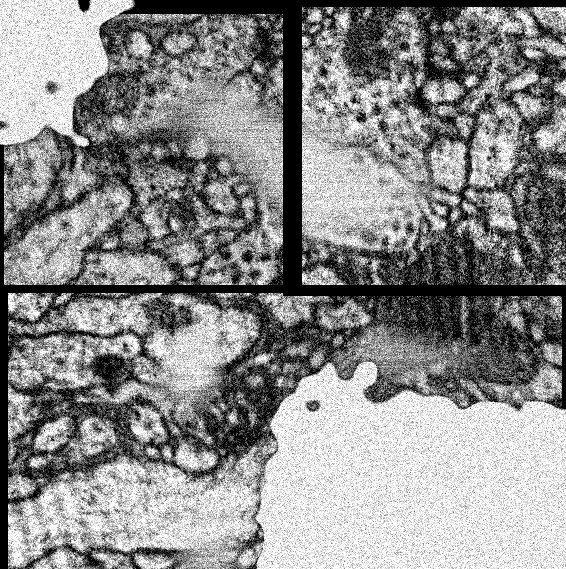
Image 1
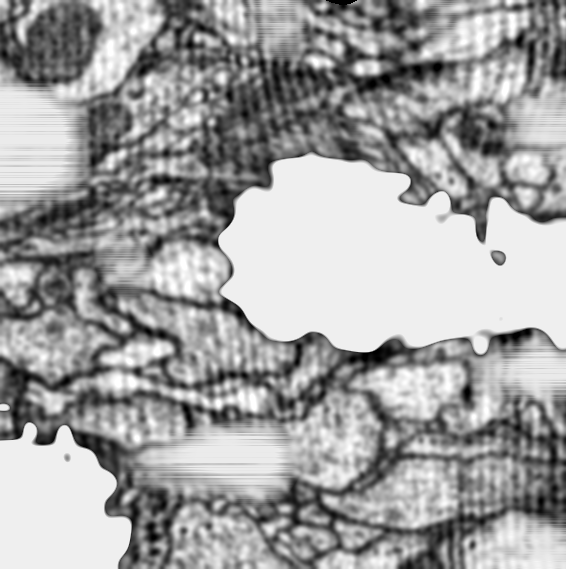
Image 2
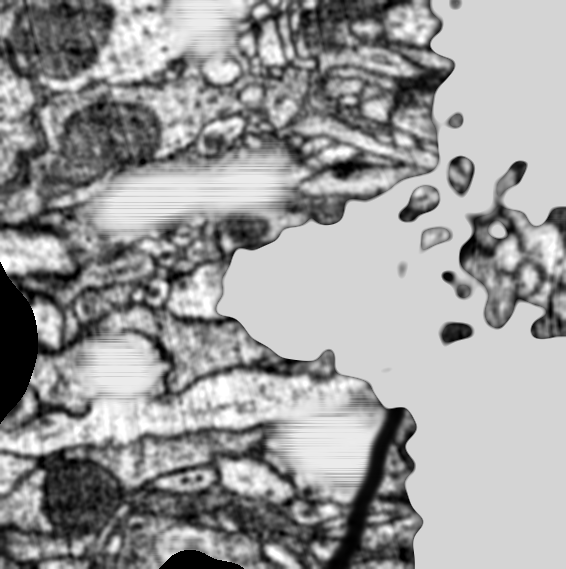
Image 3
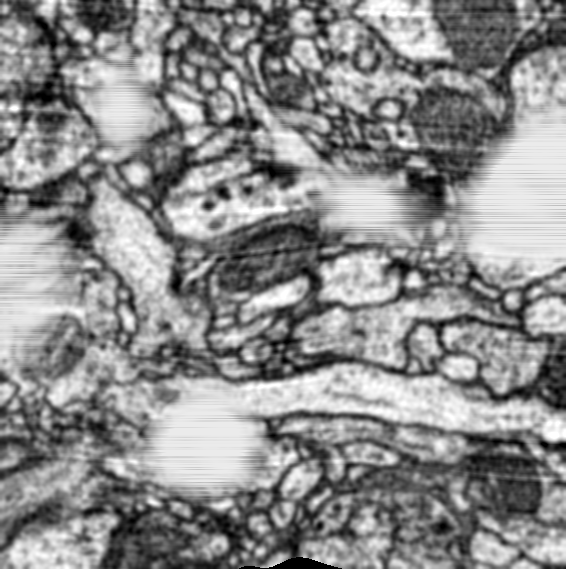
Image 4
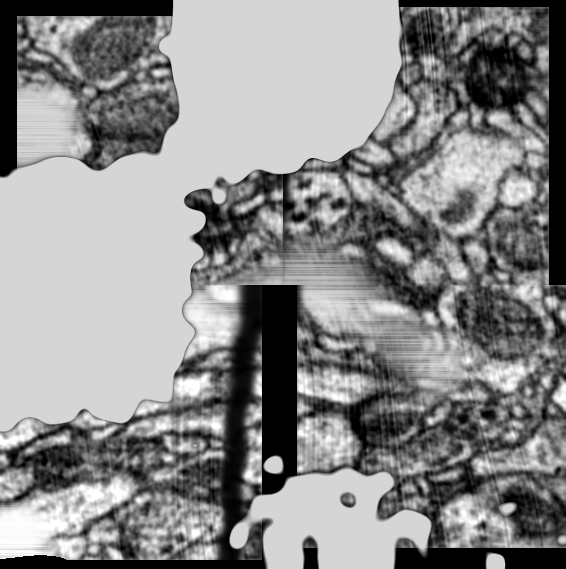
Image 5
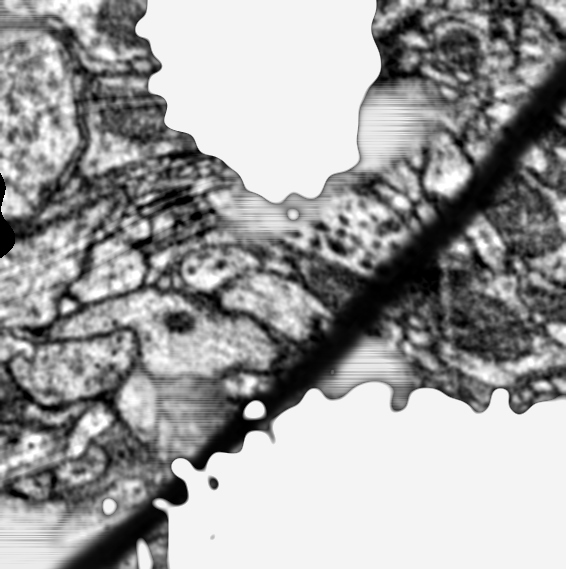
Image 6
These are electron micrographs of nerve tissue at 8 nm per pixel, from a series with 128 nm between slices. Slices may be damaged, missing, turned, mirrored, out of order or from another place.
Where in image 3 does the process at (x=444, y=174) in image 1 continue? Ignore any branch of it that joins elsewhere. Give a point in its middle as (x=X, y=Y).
(x=410, y=21)

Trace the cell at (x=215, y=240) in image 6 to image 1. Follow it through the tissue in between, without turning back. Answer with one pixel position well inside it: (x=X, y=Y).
(x=212, y=240)

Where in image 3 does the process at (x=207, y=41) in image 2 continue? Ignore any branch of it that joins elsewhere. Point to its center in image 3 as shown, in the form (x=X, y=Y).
(x=250, y=43)

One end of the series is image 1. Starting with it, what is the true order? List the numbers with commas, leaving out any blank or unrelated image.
1, 6, 5, 4, 3, 2

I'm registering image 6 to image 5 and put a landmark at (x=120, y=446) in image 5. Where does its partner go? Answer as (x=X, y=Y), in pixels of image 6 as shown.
(x=137, y=480)

